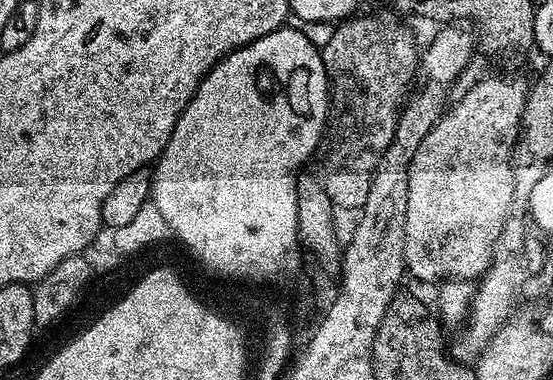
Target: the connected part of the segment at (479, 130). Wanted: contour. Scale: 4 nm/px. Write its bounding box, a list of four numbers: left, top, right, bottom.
[404,78,528,283]

